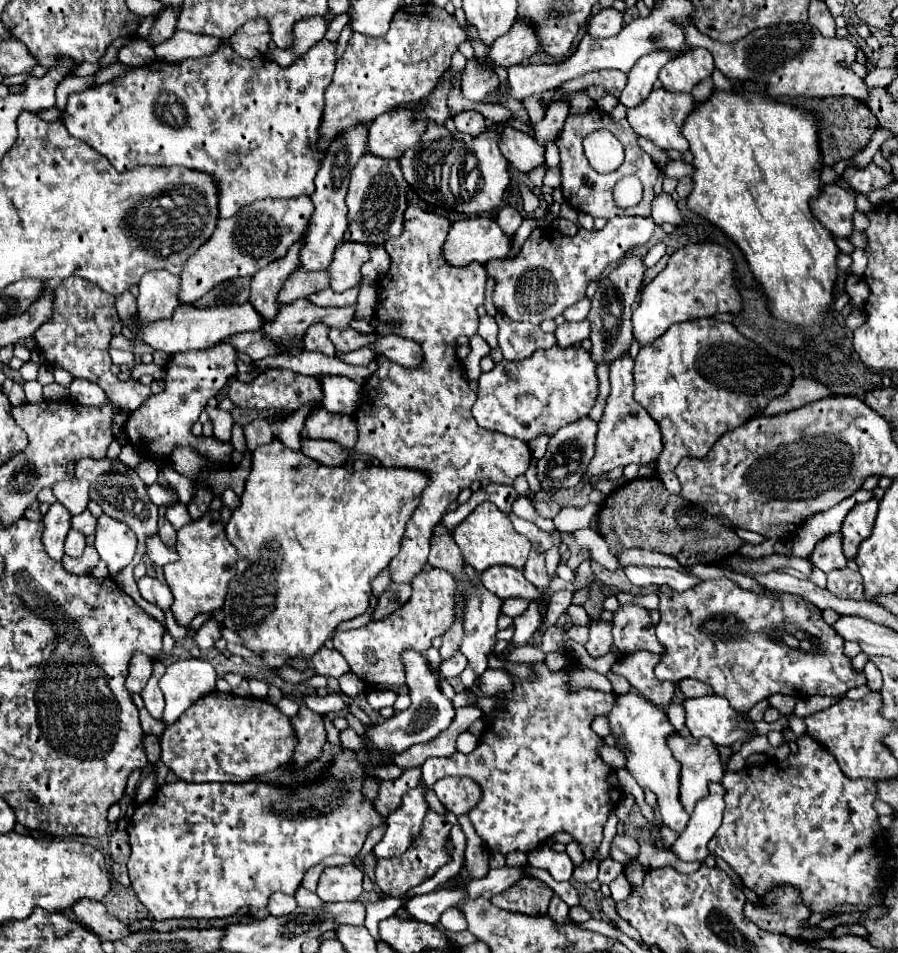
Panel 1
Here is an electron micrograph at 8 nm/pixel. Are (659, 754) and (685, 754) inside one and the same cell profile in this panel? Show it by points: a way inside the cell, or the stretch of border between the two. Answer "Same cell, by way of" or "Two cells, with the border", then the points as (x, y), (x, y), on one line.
Two cells, with the border (679, 733), (669, 737), (668, 746), (673, 757), (681, 763), (680, 800), (685, 811), (690, 814)

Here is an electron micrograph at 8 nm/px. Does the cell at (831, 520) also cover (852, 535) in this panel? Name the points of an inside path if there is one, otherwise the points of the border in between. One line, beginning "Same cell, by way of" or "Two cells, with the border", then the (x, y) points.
Two cells, with the border (842, 534), (841, 529), (845, 517), (857, 505), (860, 505), (861, 503), (866, 503), (870, 498), (873, 498)

